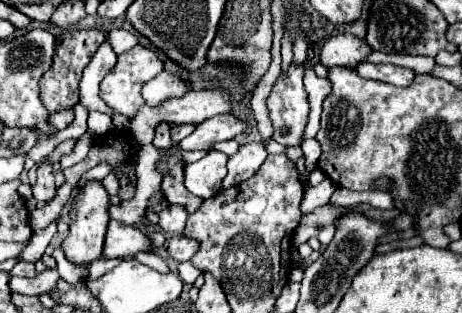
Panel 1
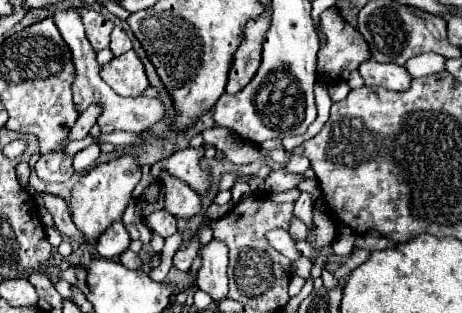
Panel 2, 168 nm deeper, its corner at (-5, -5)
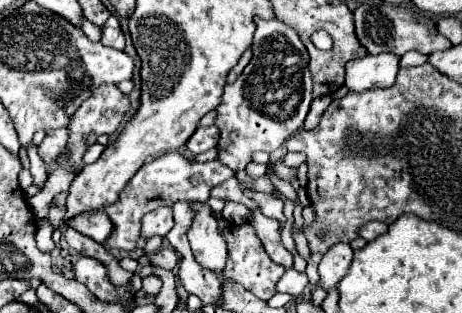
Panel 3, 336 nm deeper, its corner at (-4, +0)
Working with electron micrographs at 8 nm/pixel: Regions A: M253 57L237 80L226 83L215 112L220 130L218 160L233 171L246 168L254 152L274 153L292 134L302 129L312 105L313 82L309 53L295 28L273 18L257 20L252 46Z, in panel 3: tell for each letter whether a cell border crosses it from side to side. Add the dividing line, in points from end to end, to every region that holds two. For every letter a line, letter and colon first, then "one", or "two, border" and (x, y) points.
A: one

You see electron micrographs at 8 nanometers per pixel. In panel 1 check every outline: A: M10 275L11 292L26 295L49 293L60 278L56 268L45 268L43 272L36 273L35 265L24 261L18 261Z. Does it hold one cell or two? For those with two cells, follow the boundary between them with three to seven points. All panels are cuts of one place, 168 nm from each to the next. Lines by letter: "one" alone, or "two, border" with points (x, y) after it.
A: two, border (36, 275), (23, 276), (11, 276)

